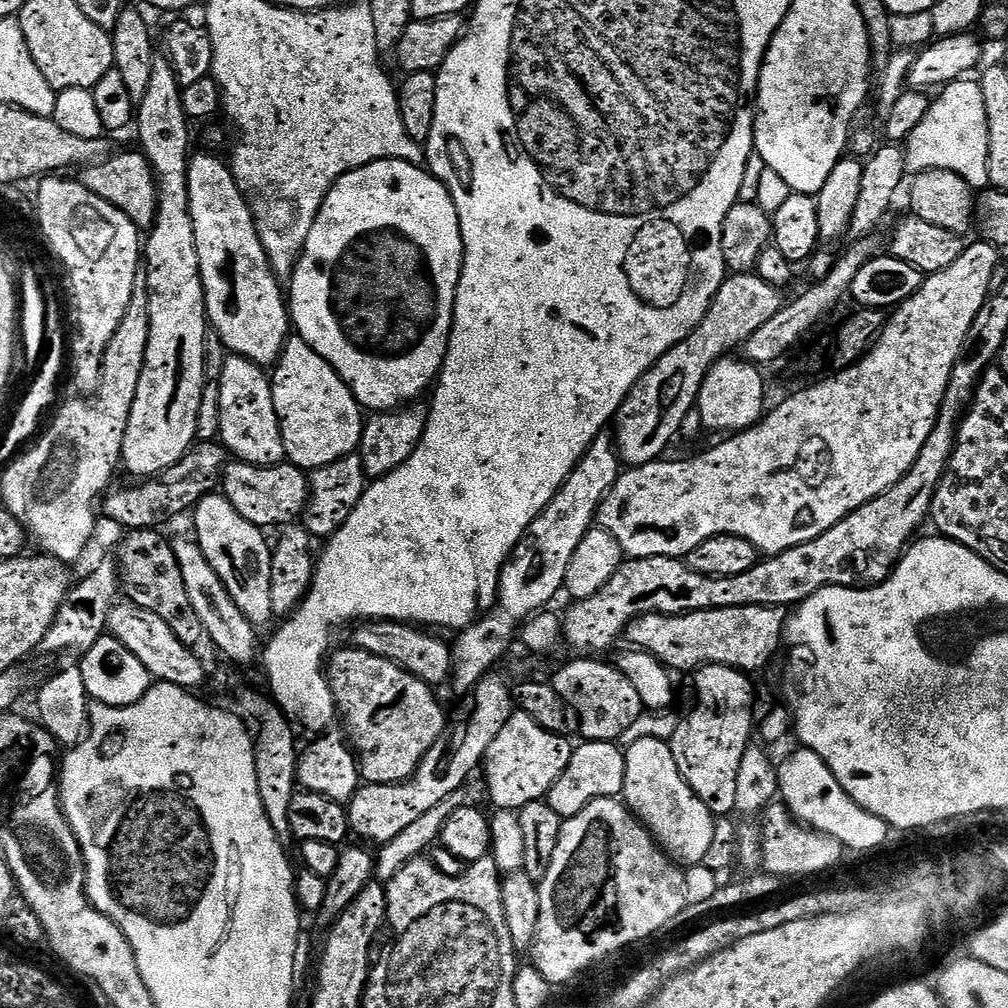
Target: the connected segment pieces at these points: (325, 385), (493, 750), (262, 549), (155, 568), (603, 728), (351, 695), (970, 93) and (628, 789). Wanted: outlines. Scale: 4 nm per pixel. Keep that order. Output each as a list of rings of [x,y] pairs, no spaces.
[[[299,334],[284,343],[271,373],[274,410],[278,414],[284,455],[305,470],[321,468],[353,455],[360,447],[365,417],[348,383]]]
[[[513,711],[508,731],[492,740],[484,756],[482,774],[486,776],[488,794],[494,808],[518,812],[532,801],[544,800],[562,770],[569,764],[574,746],[567,737],[548,732],[528,714]]]
[[[223,494],[202,497],[190,513],[196,545],[206,554],[206,562],[222,578],[234,606],[246,614],[253,626],[268,624],[274,620],[270,602],[271,560],[273,545],[268,542],[265,529],[246,522]]]
[[[132,530],[125,535],[128,537],[124,540],[124,549],[118,555],[122,592],[136,607],[158,614],[158,618],[174,630],[174,638],[178,638],[178,642],[195,649],[196,643],[205,639],[202,618],[198,618],[198,614],[194,614],[194,606],[190,606],[190,594],[186,594],[186,582],[182,582],[182,570],[170,540],[160,535],[164,534],[156,530]]]
[[[572,658],[569,664],[564,664],[556,672],[556,677],[550,680],[554,690],[561,695],[561,698],[576,712],[576,722],[578,725],[579,735],[584,735],[585,741],[589,740],[607,740],[616,742],[625,735],[625,732],[634,726],[634,722],[639,719],[645,711],[638,690],[634,690],[630,678],[626,678],[626,674],[622,674],[615,663],[608,662],[603,664],[600,658]]]
[[[345,646],[341,652],[333,651],[326,664],[328,685],[334,694],[339,715],[348,723],[347,735],[360,765],[360,775],[364,784],[401,784],[409,780],[422,762],[426,750],[438,742],[444,732],[444,708],[436,701],[433,685],[414,678],[394,662],[378,658],[361,648]]]
[[[961,78],[943,85],[939,92],[940,97],[929,103],[926,118],[922,118],[922,122],[918,122],[907,140],[903,141],[905,169],[912,174],[949,171],[964,179],[973,190],[987,189],[990,126],[980,81],[976,78]]]
[[[652,736],[633,739],[624,752],[626,782],[622,793],[632,815],[652,834],[653,840],[681,866],[699,865],[712,840],[712,812],[690,790],[674,762],[672,745]]]

